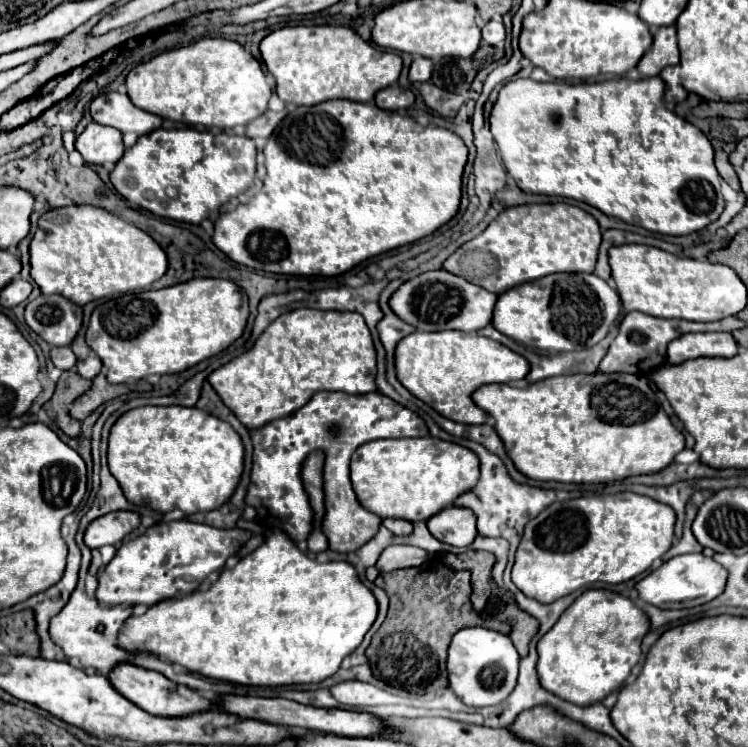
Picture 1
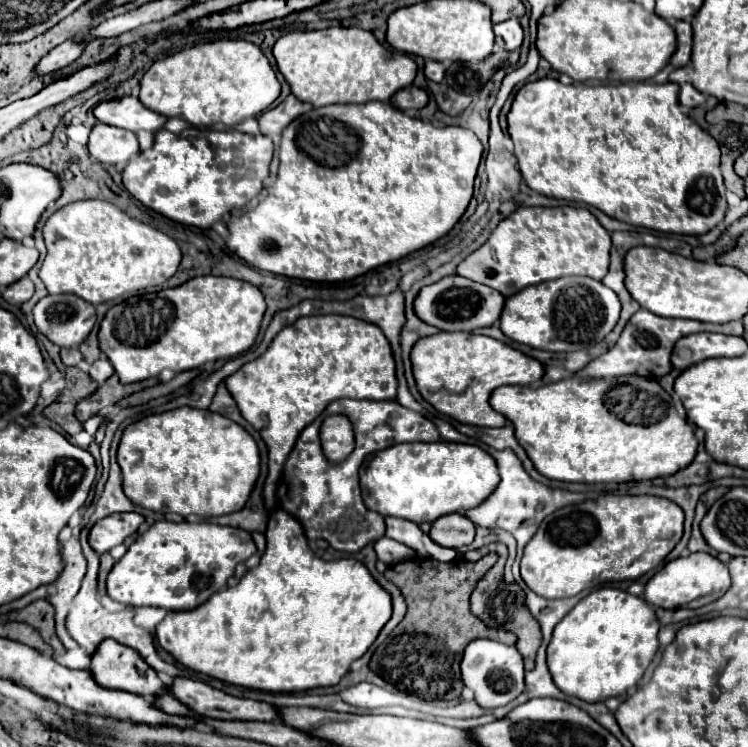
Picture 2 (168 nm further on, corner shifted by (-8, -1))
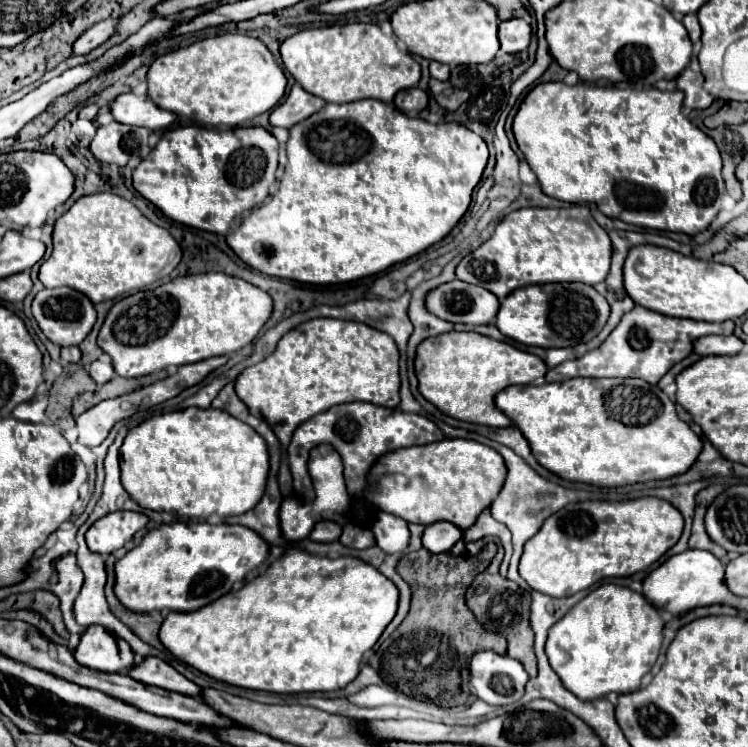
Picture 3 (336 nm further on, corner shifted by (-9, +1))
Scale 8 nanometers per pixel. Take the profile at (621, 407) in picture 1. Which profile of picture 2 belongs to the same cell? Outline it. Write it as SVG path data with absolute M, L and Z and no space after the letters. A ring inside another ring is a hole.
M624 375L624 377L608 377L608 379L572 377L572 379L542 385L538 389L520 387L520 385L504 385L504 387L498 387L498 389L492 391L490 405L492 405L494 411L502 413L514 425L514 433L518 435L518 443L522 443L524 451L530 455L530 461L534 463L536 471L540 475L544 475L548 479L556 479L556 481L570 481L570 483L626 483L626 481L646 481L646 479L654 479L654 477L668 477L668 475L674 475L676 471L684 469L694 459L696 449L698 449L698 439L694 435L694 427L676 413L672 397L658 385L658 381L642 379L640 375Z

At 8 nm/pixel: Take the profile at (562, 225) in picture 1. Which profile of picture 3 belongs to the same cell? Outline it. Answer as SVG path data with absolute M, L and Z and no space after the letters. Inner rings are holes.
M587 205L567 209L519 209L509 213L495 229L493 237L471 251L457 265L457 279L479 285L499 299L525 285L545 283L585 283L605 281L611 263L611 241L607 231L593 219Z

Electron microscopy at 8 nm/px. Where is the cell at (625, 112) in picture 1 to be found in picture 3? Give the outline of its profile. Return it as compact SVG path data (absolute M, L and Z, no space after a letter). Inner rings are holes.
M557 81L541 83L533 87L527 97L523 99L515 121L513 121L513 133L517 139L519 149L523 151L529 167L537 175L543 193L549 197L567 201L567 203L595 203L601 213L613 219L621 219L625 223L645 227L645 229L657 229L657 231L675 231L675 233L685 233L685 235L697 235L709 227L709 223L717 217L721 209L721 199L725 195L725 183L721 177L721 155L711 137L707 137L701 129L697 129L683 113L683 93L681 91L659 91L659 89L649 89L649 91L639 91L639 89L617 89L617 87L597 87L597 85L565 85Z

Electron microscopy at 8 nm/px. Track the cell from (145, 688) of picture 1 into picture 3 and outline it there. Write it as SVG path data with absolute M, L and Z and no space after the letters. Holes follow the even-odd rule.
M91 625L81 633L73 657L85 667L105 673L127 673L133 665L131 647L103 625Z

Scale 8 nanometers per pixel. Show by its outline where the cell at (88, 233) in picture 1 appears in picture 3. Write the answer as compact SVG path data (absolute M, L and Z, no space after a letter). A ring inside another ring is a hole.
M95 193L77 199L71 209L55 221L53 253L39 269L39 279L45 287L71 287L85 293L93 303L139 291L153 290L153 283L168 276L181 261L181 247L171 233L151 223L133 203L115 193Z

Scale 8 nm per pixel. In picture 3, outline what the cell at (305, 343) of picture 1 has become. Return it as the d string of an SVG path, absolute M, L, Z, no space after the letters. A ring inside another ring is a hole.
M311 319L307 323L301 323L293 331L281 337L277 349L261 363L247 367L235 381L235 391L239 399L251 409L255 417L265 419L279 441L283 443L283 463L279 471L279 487L283 497L293 495L291 485L291 473L285 459L285 447L291 441L291 435L297 425L307 421L309 417L327 411L333 405L339 403L351 403L351 401L365 401L373 405L381 405L387 409L399 407L399 351L395 341L387 337L387 333L379 333L377 329L371 329L363 323L345 323L339 319Z

